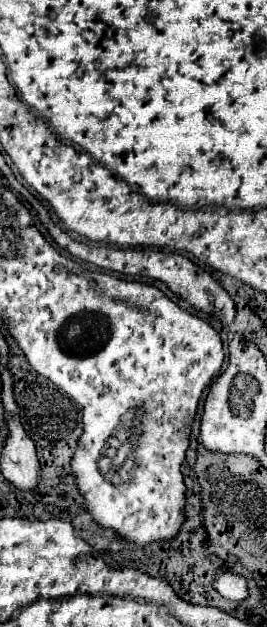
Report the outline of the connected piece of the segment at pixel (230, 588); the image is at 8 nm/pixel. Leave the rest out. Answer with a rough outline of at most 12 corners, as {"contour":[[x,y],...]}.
{"contour":[[220,573],[212,587],[228,601],[248,597],[246,577]]}

